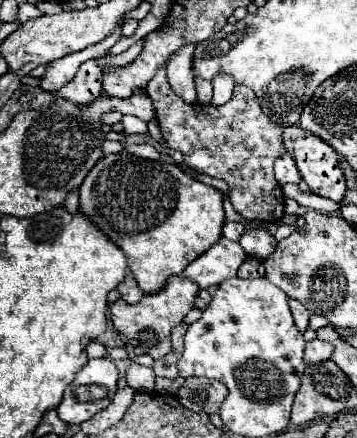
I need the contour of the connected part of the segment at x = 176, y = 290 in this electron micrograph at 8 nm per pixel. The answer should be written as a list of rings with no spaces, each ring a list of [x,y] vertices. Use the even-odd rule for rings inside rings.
[[[182,275],[172,277],[162,291],[152,293],[152,295],[144,295],[134,305],[128,305],[122,299],[112,303],[110,305],[110,319],[120,335],[140,341],[144,351],[148,355],[152,355],[154,359],[158,359],[160,355],[166,355],[170,351],[170,331],[172,331],[172,327],[176,327],[184,321],[186,313],[194,307],[196,295],[198,295],[198,287],[194,281],[190,281]]]

